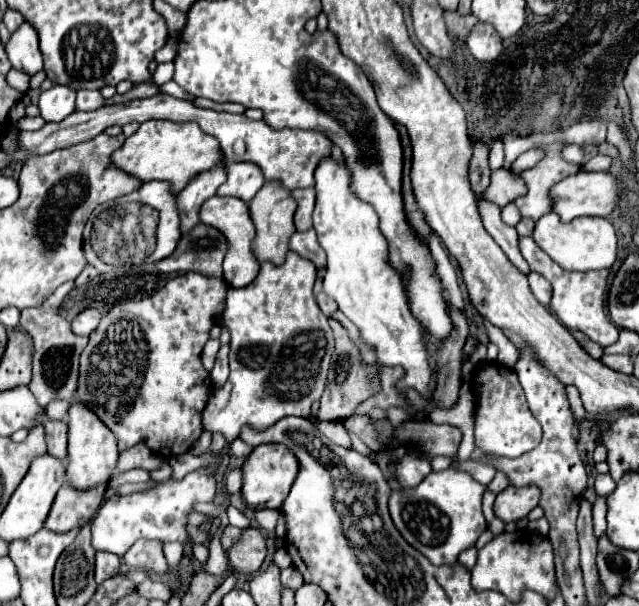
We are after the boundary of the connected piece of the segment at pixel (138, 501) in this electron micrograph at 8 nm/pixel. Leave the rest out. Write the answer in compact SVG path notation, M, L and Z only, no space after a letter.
M198 468L186 474L182 480L170 478L168 482L160 482L150 490L132 492L128 496L112 496L106 498L96 516L92 518L92 546L96 550L112 552L124 556L128 548L144 538L144 540L160 540L160 542L180 542L186 546L190 542L186 524L188 514L194 510L198 502L212 502L216 496L216 478L208 468Z

